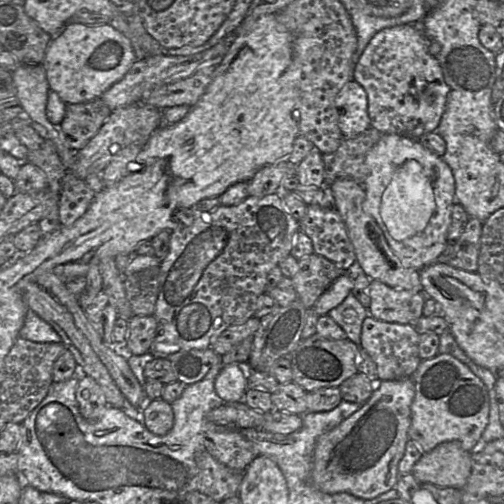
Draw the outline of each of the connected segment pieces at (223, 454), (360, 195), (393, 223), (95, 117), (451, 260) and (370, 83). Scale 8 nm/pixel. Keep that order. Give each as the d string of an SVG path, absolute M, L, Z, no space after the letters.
M237 428L207 432L204 446L217 461L239 471L244 471L259 455L252 442L246 439Z
M341 178L335 180L328 188L332 206L342 217L356 255L356 261L362 272L370 280L378 280L386 285L402 290L421 291L419 271L402 265L399 258L387 244L383 232L376 221L363 209L365 191L362 185L354 180Z
M407 160L395 171L382 195L380 215L385 226L395 240L402 241L422 232L434 210L433 190L422 166L415 160Z
M100 99L78 104L66 104L65 116L59 125L68 147L80 150L94 137L111 114Z
M470 217L455 242L449 242L439 262L468 272L477 272L482 222Z
M410 24L377 32L355 63L353 80L367 93L370 125L382 134L419 139L436 131L447 104L449 86L439 61L429 51L430 40Z

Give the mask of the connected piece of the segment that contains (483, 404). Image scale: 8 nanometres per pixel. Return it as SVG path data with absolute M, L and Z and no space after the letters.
M440 353L433 358L422 360L412 379L415 384L415 396L411 404L409 439L417 443L422 453L430 452L443 442L454 440L459 441L464 450L472 451L479 442L489 418L489 396L482 380L452 355Z

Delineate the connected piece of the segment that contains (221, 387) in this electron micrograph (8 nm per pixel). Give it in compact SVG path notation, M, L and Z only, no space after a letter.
M231 363L222 367L215 379L215 392L225 402L242 401L247 391L247 364Z

